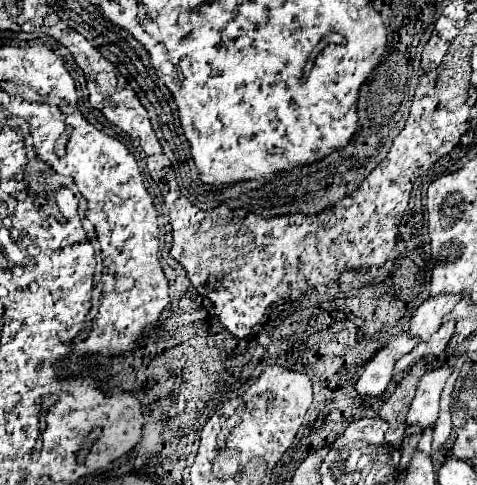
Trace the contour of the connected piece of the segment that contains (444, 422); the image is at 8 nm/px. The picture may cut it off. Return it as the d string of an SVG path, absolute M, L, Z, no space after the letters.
M453 372L443 388L441 394L441 408L439 408L439 418L433 426L433 450L445 448L445 442L449 440L451 434L451 412L449 412L449 402L451 402L451 390L457 382L457 372Z

